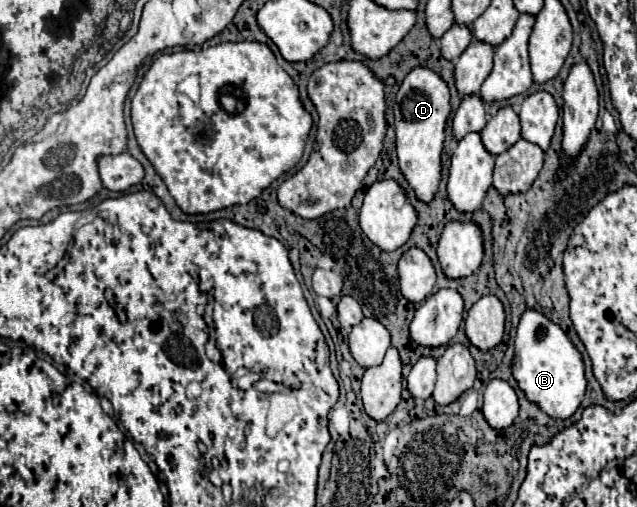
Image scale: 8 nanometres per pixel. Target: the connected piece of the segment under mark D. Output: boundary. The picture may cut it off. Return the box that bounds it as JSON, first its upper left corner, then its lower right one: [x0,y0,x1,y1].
[394,68,450,204]

